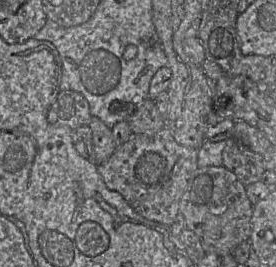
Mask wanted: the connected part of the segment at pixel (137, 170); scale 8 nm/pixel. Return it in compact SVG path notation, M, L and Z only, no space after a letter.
M164 127L153 134L132 133L106 162L98 165L98 170L108 189L120 193L138 214L170 226L179 214L179 203L189 180L198 169L197 160L198 149L178 144Z

